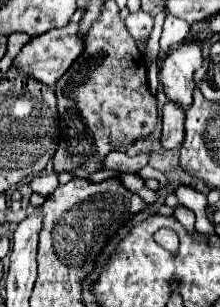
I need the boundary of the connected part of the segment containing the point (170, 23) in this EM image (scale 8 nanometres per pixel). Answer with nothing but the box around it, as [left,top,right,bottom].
[161,17,189,51]

